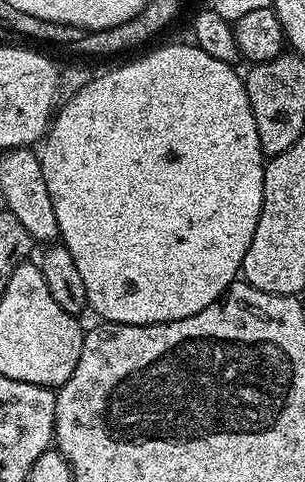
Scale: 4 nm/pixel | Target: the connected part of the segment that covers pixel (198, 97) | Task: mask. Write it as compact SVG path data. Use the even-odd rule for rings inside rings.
M188 43L159 47L116 71L96 74L94 81L85 85L81 93L70 96L64 102L67 104L54 112L50 128L41 143L43 176L53 201L53 213L57 213L59 239L62 246L69 249L73 265L77 265L77 273L85 284L88 308L92 312L95 310L100 315L98 318L108 323L153 325L181 321L213 305L213 301L223 296L242 272L249 241L253 241L253 233L261 217L265 156L257 137L257 121L253 121L246 82L234 71L236 68L232 64L217 61L217 57L209 57L209 53Z

